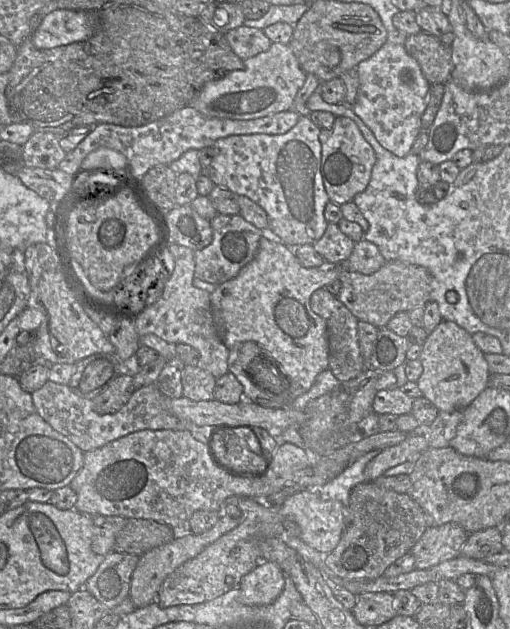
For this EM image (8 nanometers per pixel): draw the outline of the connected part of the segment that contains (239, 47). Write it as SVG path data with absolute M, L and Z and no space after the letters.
M245 24L231 29L225 35L233 52L243 61L267 51L272 44L263 30Z

